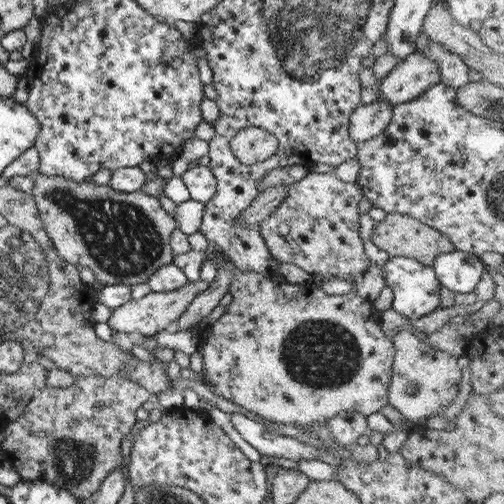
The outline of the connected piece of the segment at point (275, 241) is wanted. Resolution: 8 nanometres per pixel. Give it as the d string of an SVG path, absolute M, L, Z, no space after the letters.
M308 173L287 186L287 196L261 221L257 231L269 256L279 264L295 264L305 272L345 278L360 276L369 260L359 238L357 206L361 191L355 182L343 182L334 174Z

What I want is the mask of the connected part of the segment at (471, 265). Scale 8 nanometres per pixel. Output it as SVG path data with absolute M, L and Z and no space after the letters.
M457 250L435 256L431 267L440 286L454 293L473 294L484 271L477 255Z

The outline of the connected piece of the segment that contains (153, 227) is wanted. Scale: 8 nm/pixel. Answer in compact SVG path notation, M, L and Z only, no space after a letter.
M35 173L30 193L35 199L43 229L59 258L77 269L89 268L95 274L96 282L103 286L145 283L157 268L172 262L170 234L178 228L178 224L173 216L159 206L158 199L143 193L141 189L123 193L113 190L109 184L97 186L90 179L73 182L59 176Z

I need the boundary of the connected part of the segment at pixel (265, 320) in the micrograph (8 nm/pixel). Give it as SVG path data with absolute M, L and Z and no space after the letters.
M231 265L231 301L202 340L201 376L215 395L275 422L277 425L307 427L326 422L336 414L380 412L388 404L388 384L394 360L392 340L374 324L371 302L353 292L328 295L321 288L305 290L304 284L286 283L277 274L269 277Z

